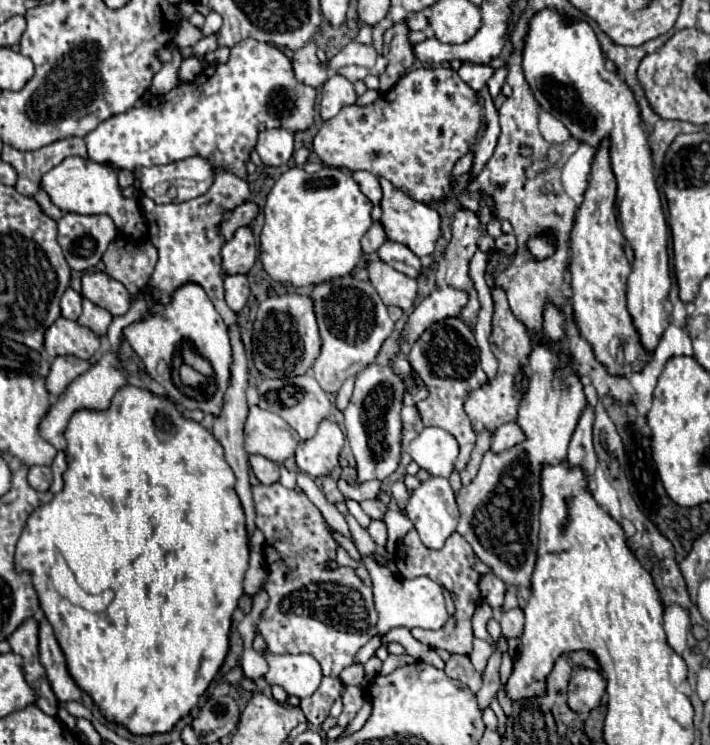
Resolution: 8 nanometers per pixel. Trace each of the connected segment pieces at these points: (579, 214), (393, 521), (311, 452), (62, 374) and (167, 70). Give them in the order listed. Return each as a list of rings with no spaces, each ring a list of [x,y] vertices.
[[[602,141],[594,157],[590,185],[584,193],[582,205],[576,211],[576,221],[570,235],[570,271],[578,331],[590,343],[596,359],[606,367],[606,371],[614,377],[622,377],[626,375],[626,369],[618,365],[616,359],[608,353],[608,343],[618,333],[638,337],[638,331],[626,309],[626,279],[630,275],[630,263],[624,255],[624,235],[616,223],[614,197],[616,179],[610,167],[608,141]]]
[[[388,509],[388,513],[384,515],[384,523],[388,525],[388,545],[386,545],[386,551],[394,555],[396,545],[412,529],[412,523],[410,523],[410,519],[402,511],[392,511],[392,509]]]
[[[324,419],[312,439],[300,441],[296,447],[296,465],[300,471],[322,477],[338,465],[338,455],[344,445],[344,433],[334,421]]]
[[[56,357],[50,365],[50,373],[46,377],[46,389],[52,397],[60,397],[60,393],[82,373],[90,369],[90,363],[78,357]]]
[[[180,55],[176,59],[172,59],[170,63],[162,65],[162,71],[154,75],[152,79],[150,93],[154,96],[162,96],[168,93],[170,89],[174,89],[178,85],[178,67],[180,67]]]

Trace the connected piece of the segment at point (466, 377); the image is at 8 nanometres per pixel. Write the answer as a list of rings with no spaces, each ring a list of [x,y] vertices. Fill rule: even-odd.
[[[458,317],[446,319],[424,331],[424,335],[410,349],[408,359],[414,367],[414,371],[422,377],[422,381],[430,389],[428,399],[418,403],[422,423],[426,427],[428,425],[442,427],[458,439],[460,457],[456,461],[456,471],[462,471],[468,465],[470,453],[476,443],[476,431],[472,429],[472,421],[464,411],[464,401],[470,391],[480,389],[482,385],[488,383],[488,377],[480,367],[480,349],[476,345],[474,333],[468,325],[462,323],[462,319],[458,319]]]

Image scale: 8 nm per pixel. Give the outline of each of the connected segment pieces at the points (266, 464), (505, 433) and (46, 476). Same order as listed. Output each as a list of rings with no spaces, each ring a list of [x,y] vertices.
[[[250,455],[250,467],[256,475],[256,479],[264,485],[270,485],[270,483],[276,483],[278,481],[278,465],[266,457],[260,457],[260,455]]]
[[[516,421],[504,423],[494,431],[490,449],[492,449],[492,453],[502,453],[502,451],[516,447],[520,441],[524,441],[524,431],[516,425]]]
[[[38,465],[30,467],[30,471],[28,471],[28,483],[36,491],[48,491],[48,487],[52,483],[52,471],[50,471],[50,467],[38,467]]]

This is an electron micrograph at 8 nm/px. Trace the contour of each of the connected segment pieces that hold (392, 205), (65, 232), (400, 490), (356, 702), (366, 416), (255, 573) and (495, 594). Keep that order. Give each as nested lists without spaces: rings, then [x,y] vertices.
[[[380,177],[380,185],[382,185],[382,191],[384,191],[382,221],[380,223],[384,225],[384,231],[386,231],[388,239],[406,245],[418,257],[432,255],[434,247],[436,247],[436,241],[438,241],[438,235],[440,235],[440,217],[438,217],[438,213],[430,205],[414,201],[412,197],[408,197],[400,189],[396,189],[388,179]]]
[[[66,213],[58,221],[58,243],[74,271],[94,269],[114,239],[114,221],[108,215]]]
[[[396,481],[396,483],[392,485],[392,497],[396,499],[396,503],[398,503],[400,507],[404,507],[404,505],[406,505],[406,499],[408,499],[408,489],[406,489],[404,481]]]
[[[346,685],[344,693],[342,693],[342,703],[344,703],[344,711],[338,717],[338,725],[348,725],[356,713],[360,711],[360,707],[364,705],[364,693],[360,687],[354,685]]]
[[[372,363],[356,375],[354,393],[348,409],[344,411],[346,437],[358,463],[358,483],[378,479],[384,481],[398,467],[402,445],[400,445],[400,407],[404,395],[404,381],[392,373],[386,365]]]
[[[258,547],[258,549],[252,549],[250,553],[250,569],[246,571],[246,579],[244,579],[246,597],[254,597],[262,589],[264,577],[266,577],[266,565],[264,565],[264,555]]]
[[[482,575],[480,579],[480,591],[482,599],[494,609],[496,615],[504,613],[504,593],[506,593],[506,583],[496,577],[496,575]]]

